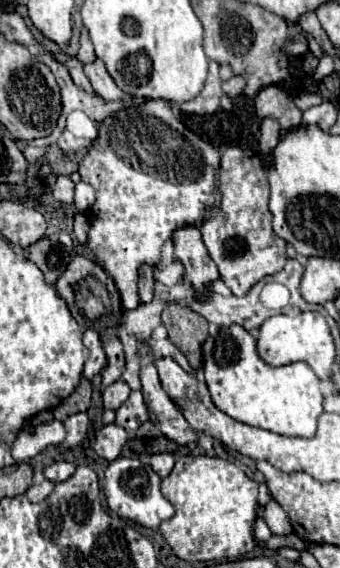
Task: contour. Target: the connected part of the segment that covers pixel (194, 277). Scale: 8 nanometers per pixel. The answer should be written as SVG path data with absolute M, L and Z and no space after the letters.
M184 227L174 233L174 257L184 265L184 279L194 287L196 299L206 299L208 285L220 279L220 273L202 243L200 229Z

